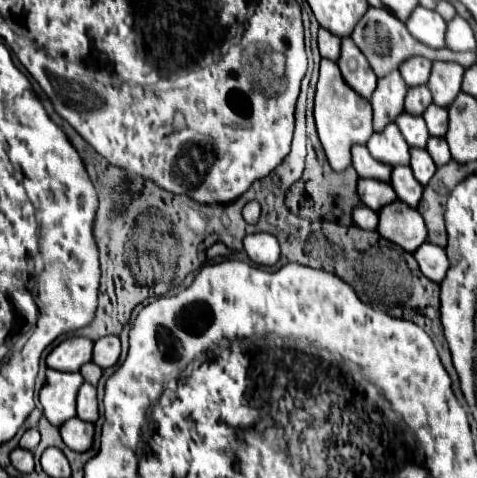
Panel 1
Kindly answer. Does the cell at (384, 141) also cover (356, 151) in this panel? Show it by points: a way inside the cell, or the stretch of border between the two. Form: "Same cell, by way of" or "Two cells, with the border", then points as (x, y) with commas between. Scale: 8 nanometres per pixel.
Two cells, with the border (367, 145), (373, 158), (385, 164), (390, 164), (393, 167)

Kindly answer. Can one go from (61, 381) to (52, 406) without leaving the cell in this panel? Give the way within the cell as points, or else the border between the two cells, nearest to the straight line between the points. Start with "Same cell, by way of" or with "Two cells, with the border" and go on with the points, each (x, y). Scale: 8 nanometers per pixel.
Same cell, by way of (58, 394)

